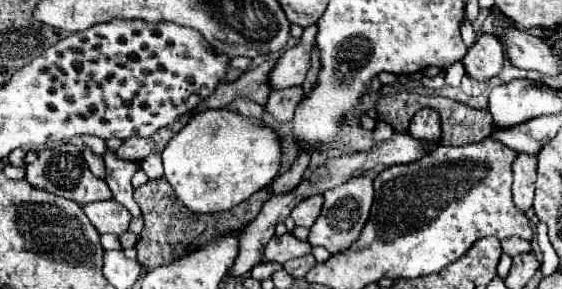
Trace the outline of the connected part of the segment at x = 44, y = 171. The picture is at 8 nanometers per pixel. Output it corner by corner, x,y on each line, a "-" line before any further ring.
66,143
54,149
42,149
42,151
28,151
24,159
24,169
26,169
26,181
42,191
54,193
64,199
72,199
78,205
86,205
90,201
106,201
112,197
108,191
108,185
104,179
98,179
96,175
90,173
88,163
84,161
84,155
80,147
74,143

